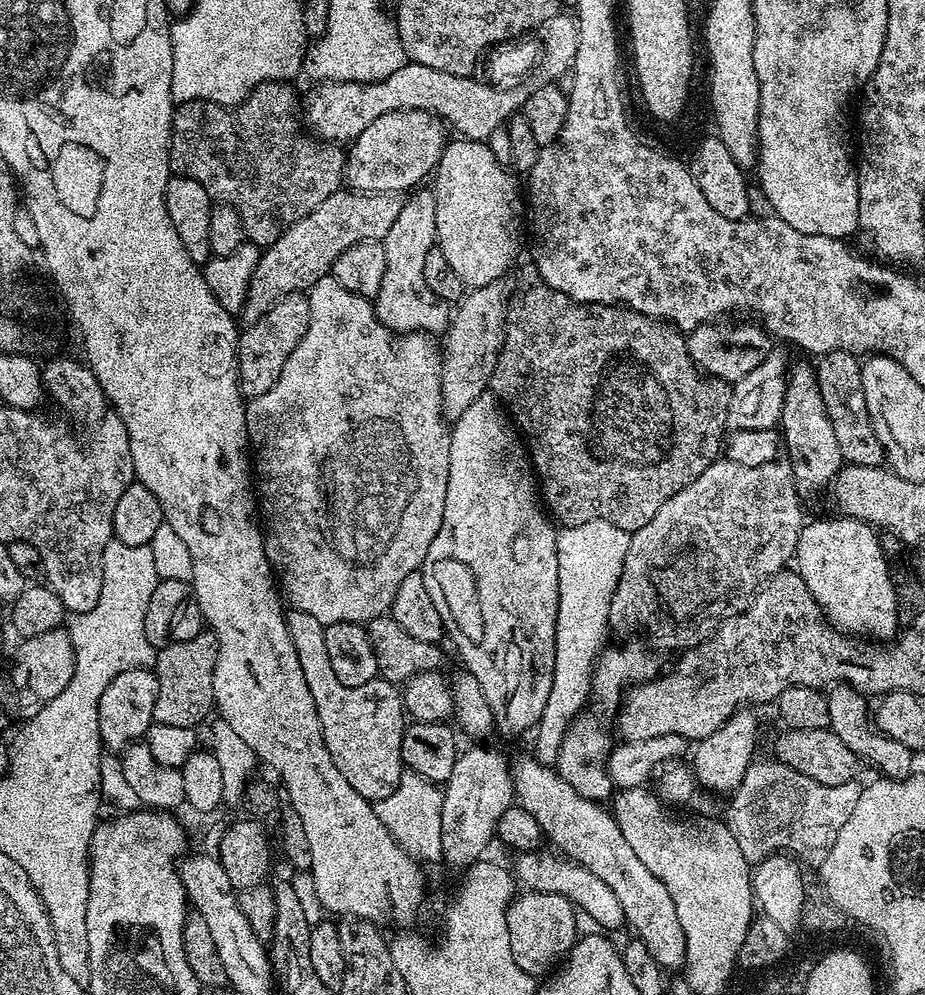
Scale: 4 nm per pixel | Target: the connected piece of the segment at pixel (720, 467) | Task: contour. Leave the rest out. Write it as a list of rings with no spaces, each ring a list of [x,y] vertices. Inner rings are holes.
[[[717,458],[690,486],[662,502],[658,514],[654,514],[646,526],[631,533],[626,562],[610,602],[609,629],[615,633],[641,628],[657,649],[695,648],[714,635],[724,621],[747,610],[772,576],[785,571],[787,564],[784,563],[795,557],[806,523],[800,503],[802,497],[796,490],[792,465],[787,459],[777,458],[758,467]]]

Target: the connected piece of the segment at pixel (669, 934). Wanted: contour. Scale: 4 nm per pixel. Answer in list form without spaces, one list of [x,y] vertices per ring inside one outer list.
[[[535,758],[520,760],[512,768],[512,786],[515,799],[519,807],[525,808],[530,814],[534,814],[534,822],[538,822],[540,829],[544,831],[547,843],[552,843],[567,859],[576,861],[590,874],[602,878],[610,890],[614,890],[614,895],[618,897],[619,904],[622,905],[622,912],[630,929],[633,928],[635,939],[642,941],[646,950],[658,962],[660,967],[665,970],[671,968],[684,968],[684,955],[686,954],[686,934],[682,934],[682,922],[678,922],[678,910],[674,910],[674,898],[670,898],[670,890],[662,886],[650,870],[638,859],[638,854],[626,843],[626,834],[618,826],[618,822],[612,816],[611,811],[595,800],[587,800],[574,786],[563,780],[559,771],[555,767],[545,766],[536,761]]]

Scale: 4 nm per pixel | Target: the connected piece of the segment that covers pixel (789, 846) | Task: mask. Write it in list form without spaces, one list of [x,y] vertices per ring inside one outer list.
[[[757,759],[746,770],[746,778],[742,778],[740,785],[731,793],[732,805],[728,808],[726,823],[738,842],[738,850],[742,850],[749,862],[759,862],[777,854],[791,854],[801,861],[816,862],[827,856],[834,842],[838,842],[842,826],[846,826],[850,814],[854,814],[854,806],[858,806],[860,789],[861,785],[855,779],[838,786],[826,786],[775,759]]]

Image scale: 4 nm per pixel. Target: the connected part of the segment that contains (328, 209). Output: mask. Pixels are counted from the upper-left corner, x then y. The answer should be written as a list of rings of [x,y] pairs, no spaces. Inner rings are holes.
[[[337,190],[330,194],[310,214],[294,222],[281,236],[261,251],[260,261],[248,283],[247,299],[242,309],[243,323],[253,324],[270,305],[289,296],[291,292],[303,293],[318,278],[329,275],[332,263],[354,242],[383,240],[394,226],[398,210],[404,200],[391,192],[357,194],[352,190]]]

